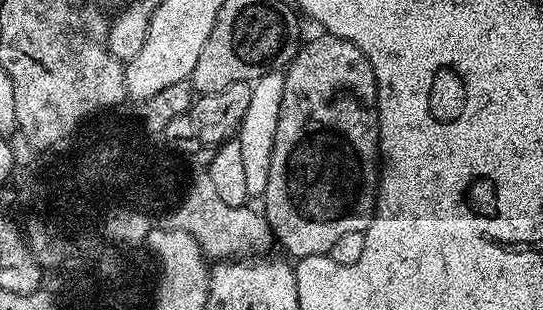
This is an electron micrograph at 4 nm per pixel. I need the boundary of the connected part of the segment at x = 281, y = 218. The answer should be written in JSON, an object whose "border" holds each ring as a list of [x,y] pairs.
{"border":[[[320,34],[320,39],[311,39],[300,46],[294,59],[287,64],[283,76],[283,92],[281,93],[281,117],[277,117],[277,137],[273,137],[273,153],[269,161],[269,185],[265,185],[265,193],[261,196],[261,211],[271,226],[271,233],[276,244],[279,243],[288,251],[286,254],[295,261],[310,261],[314,254],[329,255],[333,245],[341,237],[349,233],[363,233],[375,216],[375,195],[379,191],[381,160],[379,158],[379,110],[377,97],[379,90],[375,84],[375,74],[361,49],[349,40],[336,35]]]}

